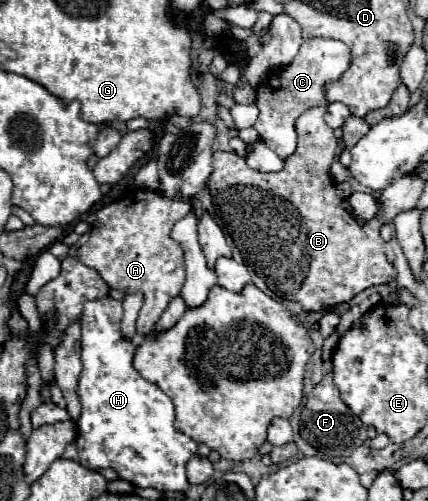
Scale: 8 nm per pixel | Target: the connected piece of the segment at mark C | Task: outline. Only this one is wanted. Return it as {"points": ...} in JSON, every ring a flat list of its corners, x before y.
{"points":[[322,37,306,39,290,65,282,67,278,73,266,77,258,85,256,107,260,109,260,115,258,115,258,121,254,123,254,129,258,131,260,139,280,159,288,159,294,153,294,149,298,147,298,133,294,129,296,119,306,109,330,105,330,101,326,101,324,85,328,81,338,81,338,77,342,77,342,73,350,67,350,63,352,63,350,49,342,41,322,39]]}

